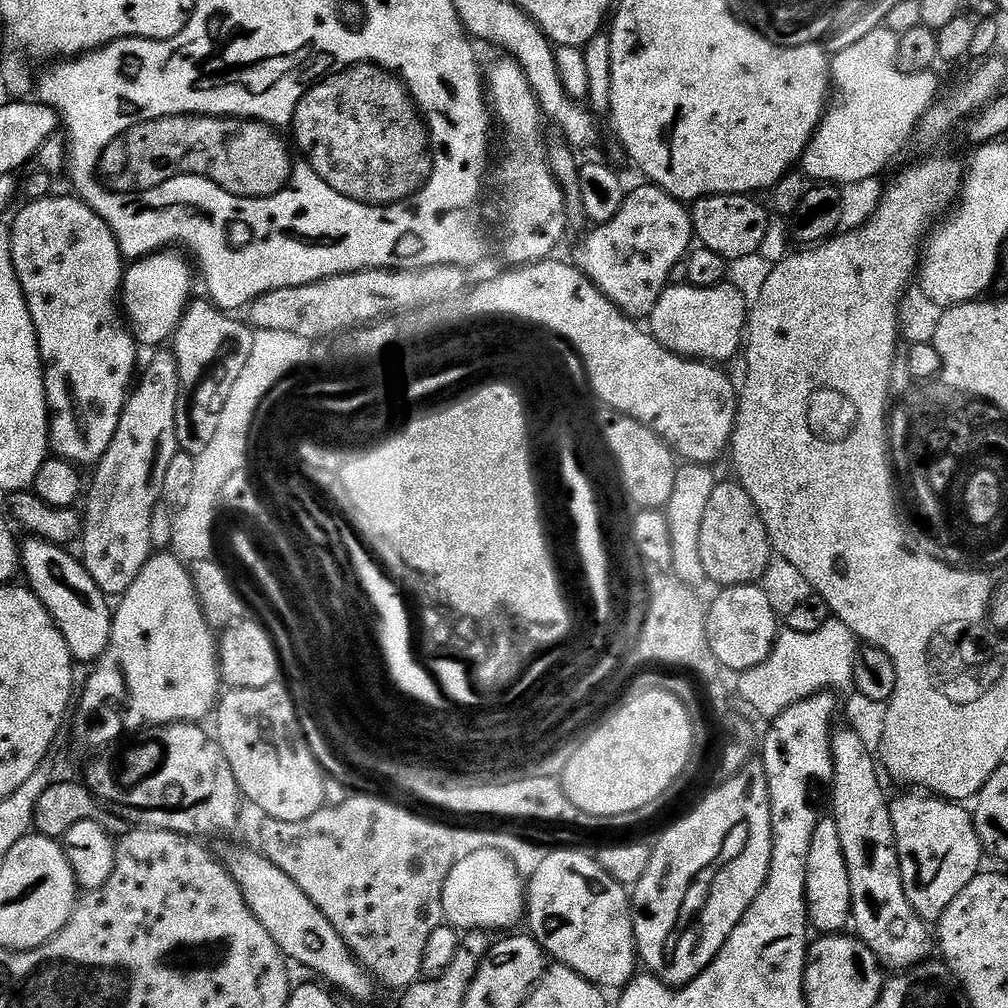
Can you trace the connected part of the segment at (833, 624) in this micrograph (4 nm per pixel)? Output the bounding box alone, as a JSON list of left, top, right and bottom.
[739,618,858,722]

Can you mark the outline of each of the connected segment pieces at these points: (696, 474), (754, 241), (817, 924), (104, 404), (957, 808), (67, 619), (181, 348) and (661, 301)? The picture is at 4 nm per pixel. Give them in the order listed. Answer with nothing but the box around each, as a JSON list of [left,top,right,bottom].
[[666,463,717,590],[691,195,768,262],[806,818,852,934],[10,194,138,466],[891,790,982,922],[20,538,114,665],[174,299,255,458],[650,282,749,362]]

